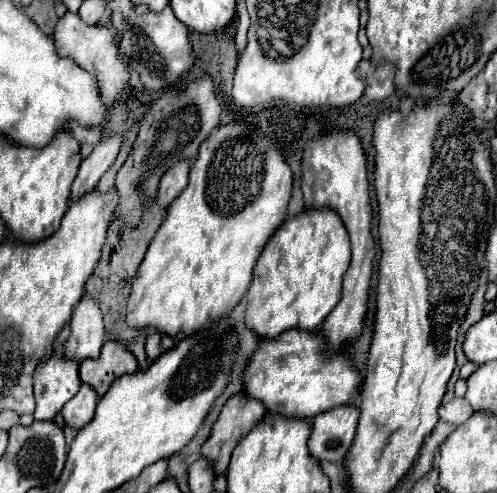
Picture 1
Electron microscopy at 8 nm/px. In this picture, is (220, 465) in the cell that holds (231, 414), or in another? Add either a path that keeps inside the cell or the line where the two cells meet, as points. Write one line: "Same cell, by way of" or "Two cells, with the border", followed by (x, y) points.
Same cell, by way of (230, 438)

